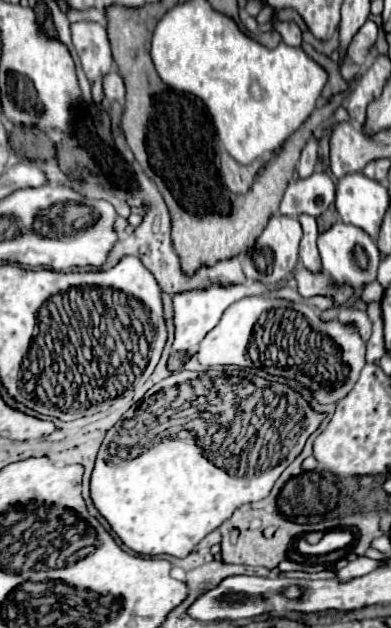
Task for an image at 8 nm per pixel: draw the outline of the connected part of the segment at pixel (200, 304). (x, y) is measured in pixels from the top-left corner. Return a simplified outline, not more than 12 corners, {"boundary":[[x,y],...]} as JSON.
{"boundary":[[252,279],[172,295],[174,351],[196,351],[226,307],[262,295]]}

